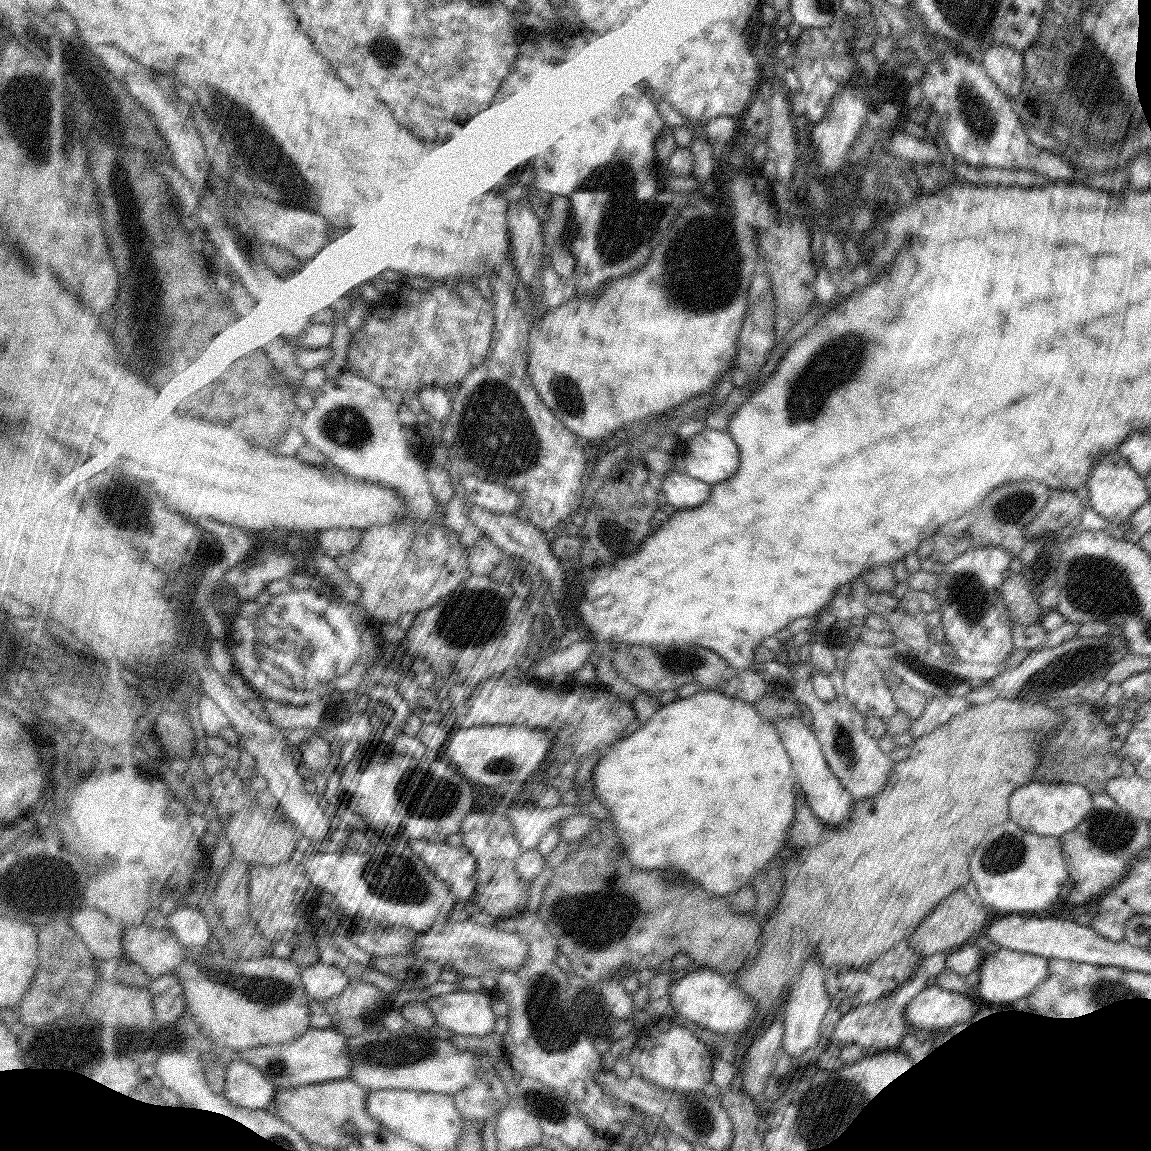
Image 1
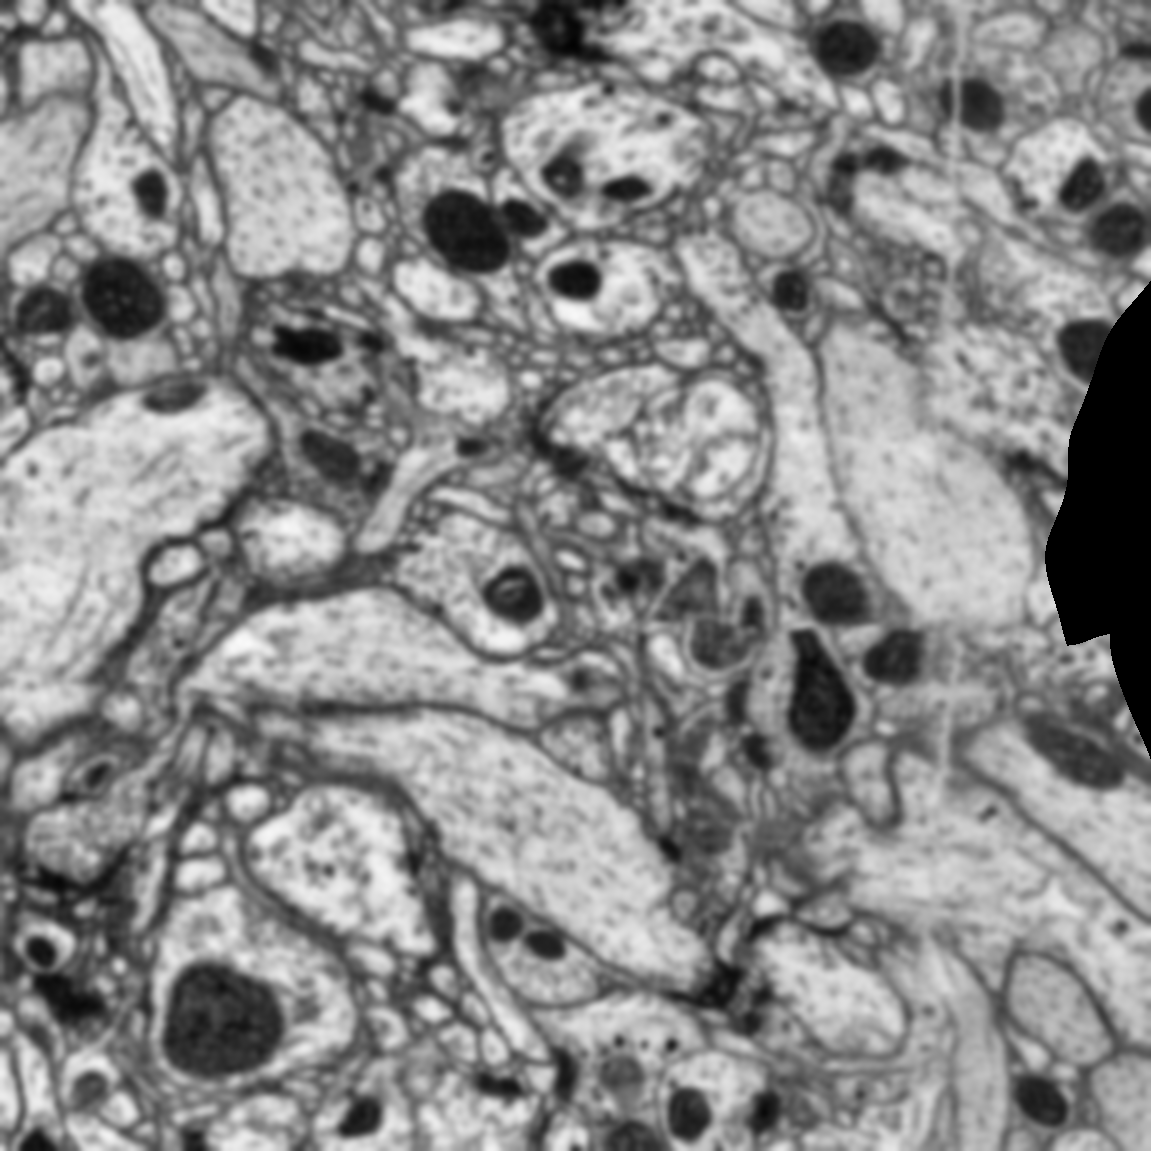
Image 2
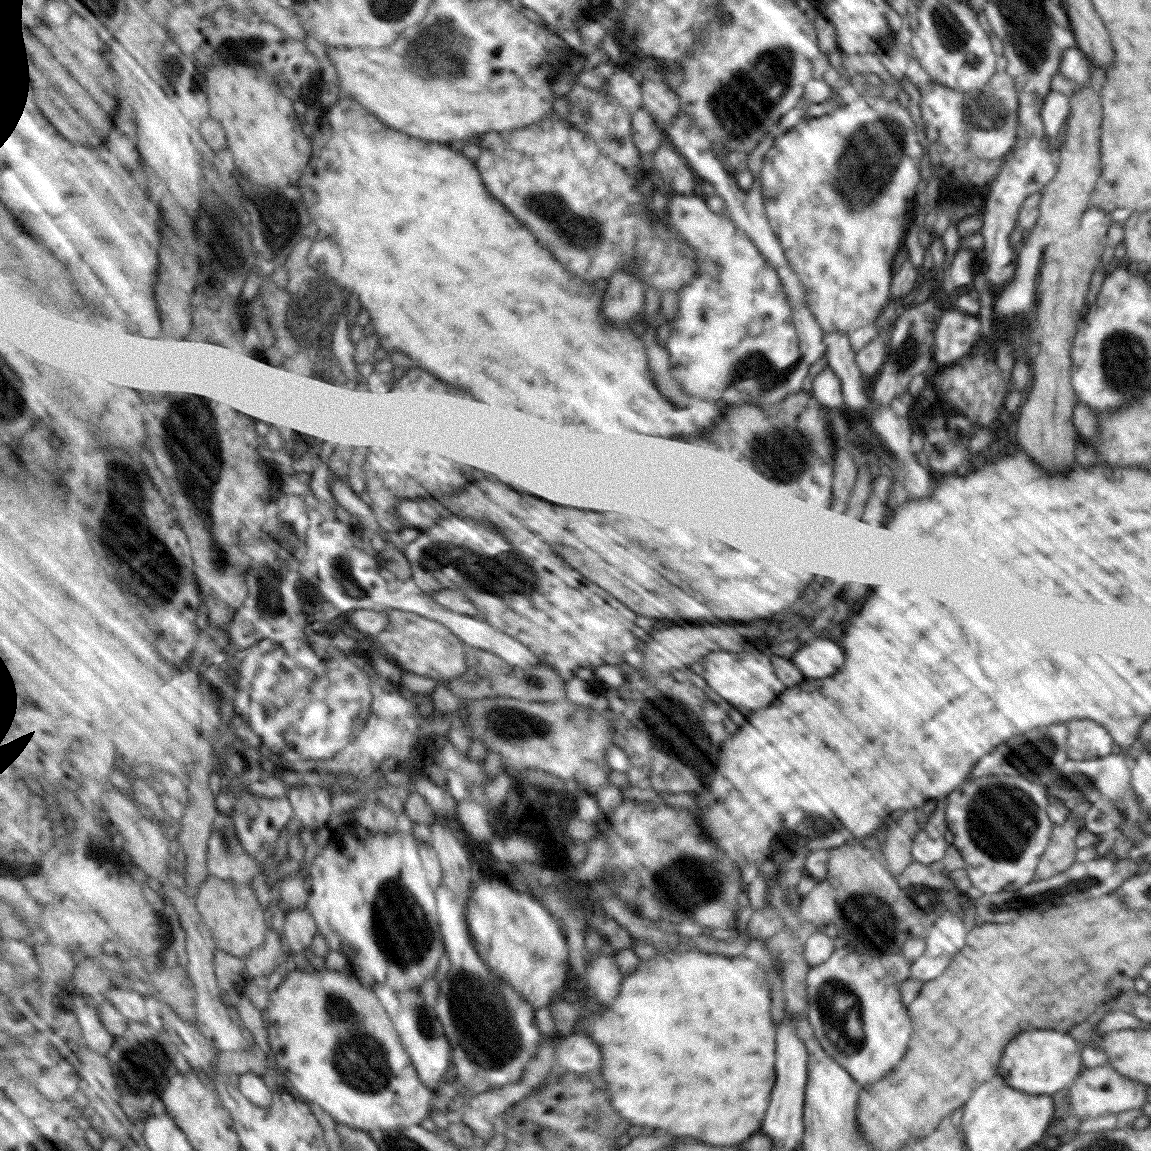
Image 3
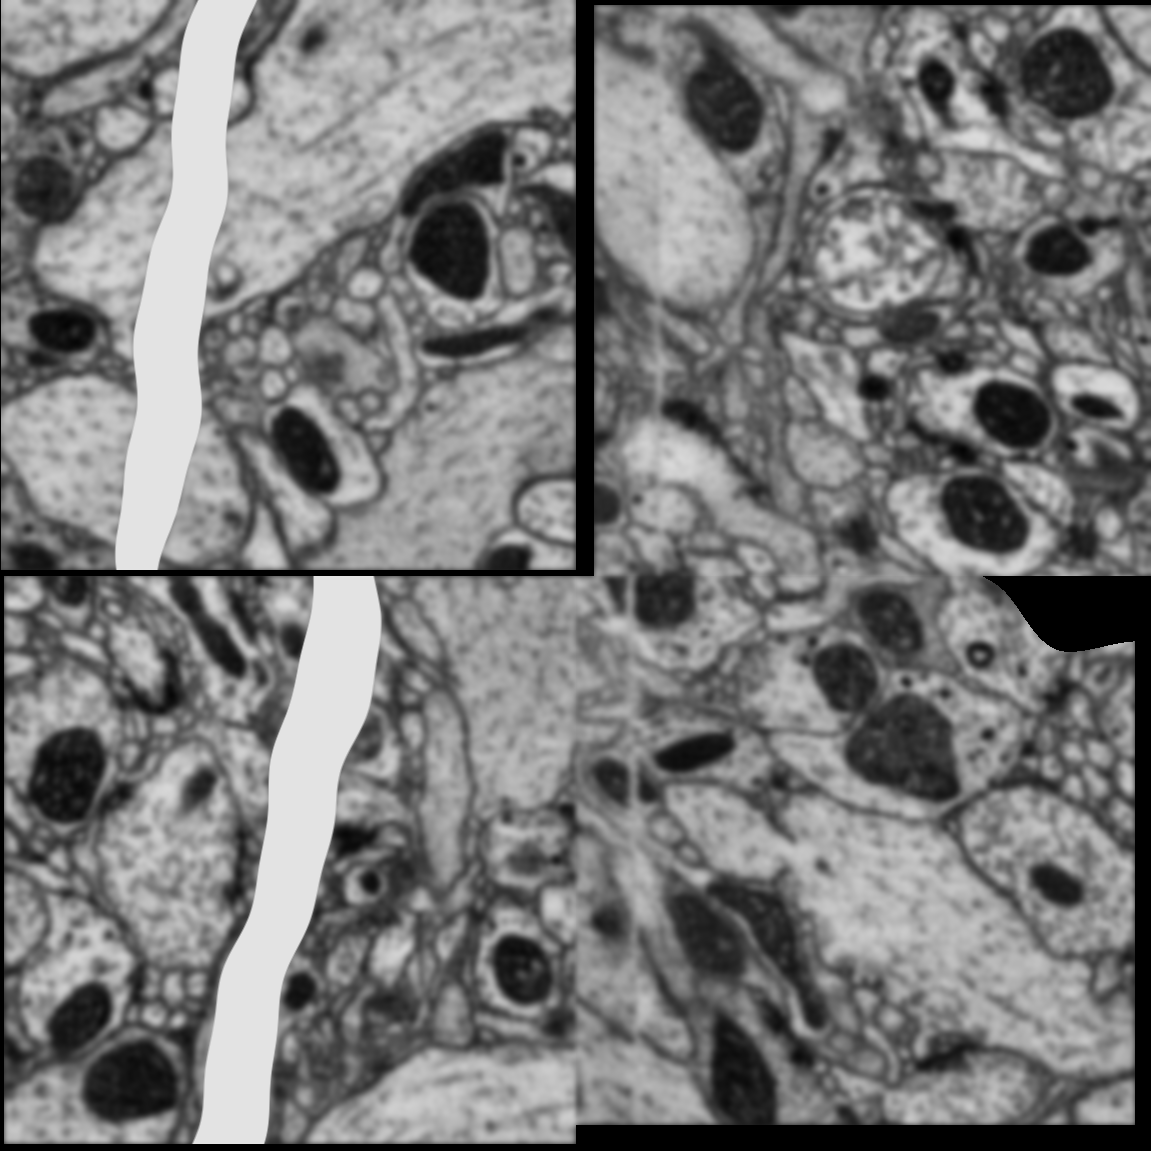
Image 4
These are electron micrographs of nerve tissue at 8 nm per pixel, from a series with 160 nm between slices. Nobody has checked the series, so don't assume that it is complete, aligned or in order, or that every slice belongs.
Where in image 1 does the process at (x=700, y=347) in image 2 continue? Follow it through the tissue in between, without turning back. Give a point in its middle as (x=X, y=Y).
(x=316, y=752)

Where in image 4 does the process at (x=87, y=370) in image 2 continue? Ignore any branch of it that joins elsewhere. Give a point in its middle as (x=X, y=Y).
(x=352, y=253)

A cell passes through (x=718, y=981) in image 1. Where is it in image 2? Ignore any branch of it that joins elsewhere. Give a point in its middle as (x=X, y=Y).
(x=222, y=0)

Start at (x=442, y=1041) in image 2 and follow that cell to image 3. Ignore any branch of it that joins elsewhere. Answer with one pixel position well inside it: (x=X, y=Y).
(x=662, y=100)

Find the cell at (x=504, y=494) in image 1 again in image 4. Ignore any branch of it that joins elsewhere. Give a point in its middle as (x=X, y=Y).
(x=1046, y=134)

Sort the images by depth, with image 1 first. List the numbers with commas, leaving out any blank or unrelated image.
1, 4, 3, 2

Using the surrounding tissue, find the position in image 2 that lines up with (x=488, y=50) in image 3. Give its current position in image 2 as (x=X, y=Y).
(x=607, y=1077)

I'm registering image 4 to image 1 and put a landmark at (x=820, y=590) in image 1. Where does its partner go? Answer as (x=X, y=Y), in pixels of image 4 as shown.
(x=285, y=254)

